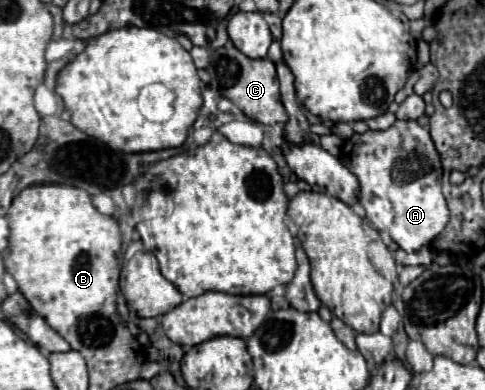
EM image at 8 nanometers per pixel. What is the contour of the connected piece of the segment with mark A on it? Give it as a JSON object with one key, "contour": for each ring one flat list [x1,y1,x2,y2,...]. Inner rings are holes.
{"contour":[[397,120,387,130,367,130,365,134,353,134,343,142,339,160,357,176,359,180,359,204,365,208,367,220,381,232,387,232,399,248,405,252,415,252,427,246,449,222,449,208,441,192,441,160,431,140,429,128,413,120]]}

